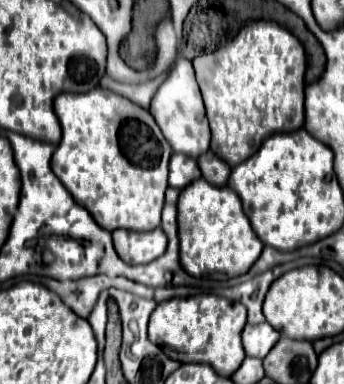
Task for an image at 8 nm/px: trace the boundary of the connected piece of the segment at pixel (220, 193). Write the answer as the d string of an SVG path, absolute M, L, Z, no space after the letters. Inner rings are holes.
M204 178L194 180L180 192L178 198L178 236L180 236L180 264L196 278L234 278L250 270L258 260L264 244L254 234L246 218L240 198L230 186L212 186Z

